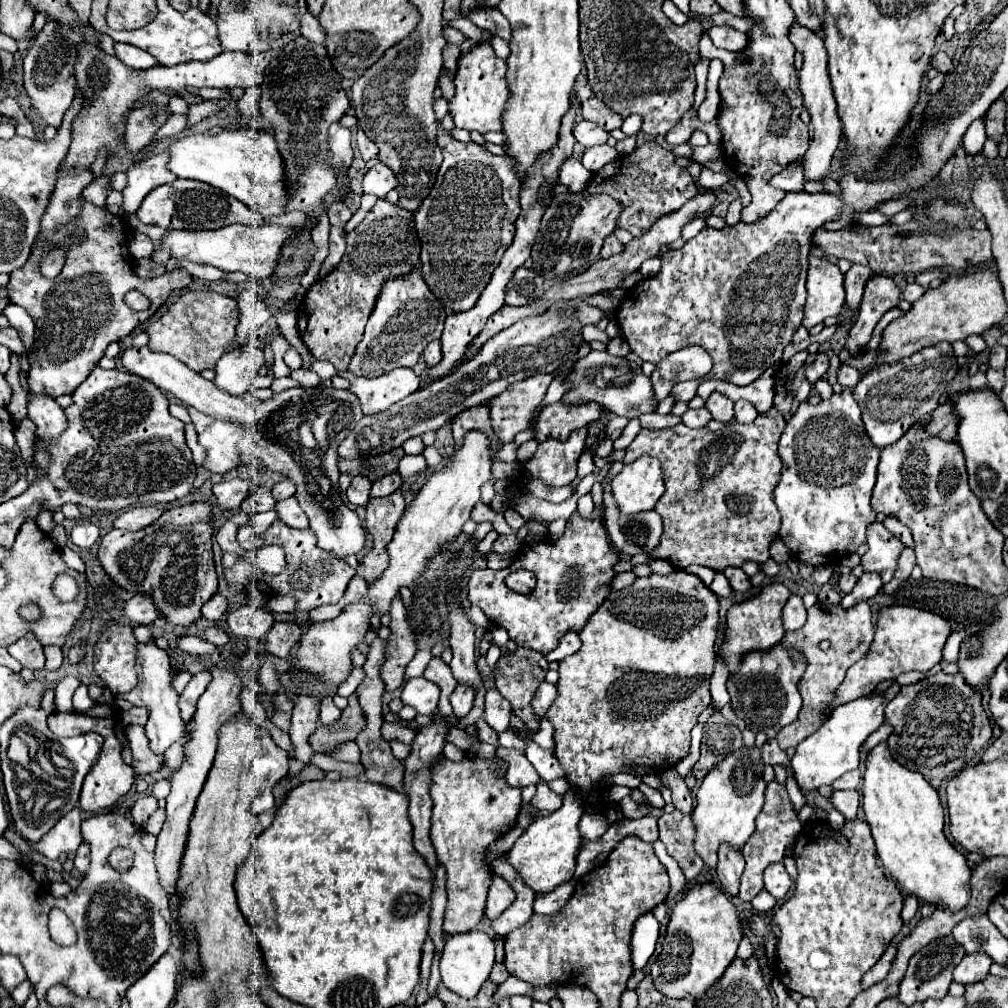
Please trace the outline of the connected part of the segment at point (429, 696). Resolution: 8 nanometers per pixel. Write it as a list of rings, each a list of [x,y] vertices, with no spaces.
[[[425,677],[409,679],[403,687],[401,695],[403,705],[415,707],[419,715],[435,715],[437,713],[437,701],[439,701],[439,687],[435,683],[427,681]]]

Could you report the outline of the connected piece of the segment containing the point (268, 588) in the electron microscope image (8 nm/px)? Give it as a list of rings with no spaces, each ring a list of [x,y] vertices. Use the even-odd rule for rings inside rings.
[[[279,519],[265,533],[253,533],[251,525],[241,527],[237,531],[237,541],[241,545],[243,559],[239,563],[235,563],[231,569],[225,569],[225,581],[229,585],[229,591],[233,591],[235,595],[241,595],[243,599],[247,599],[251,587],[255,587],[257,591],[261,591],[265,595],[293,595],[297,599],[297,607],[291,615],[293,615],[293,621],[299,625],[305,625],[309,621],[311,609],[321,607],[321,605],[339,603],[341,597],[345,595],[347,583],[355,575],[355,569],[349,567],[345,561],[335,559],[333,555],[327,555],[327,551],[317,547],[317,539],[311,529],[291,529],[285,523],[281,523]],[[265,545],[281,545],[285,549],[287,569],[283,573],[273,575],[273,577],[269,577],[265,573],[255,575],[255,555],[253,553]]]

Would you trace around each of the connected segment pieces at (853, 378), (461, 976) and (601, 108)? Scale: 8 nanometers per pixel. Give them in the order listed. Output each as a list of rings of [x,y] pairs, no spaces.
[[[841,365],[841,367],[839,367],[839,373],[837,373],[837,379],[839,379],[839,383],[841,383],[843,387],[855,387],[855,385],[859,383],[861,375],[859,375],[859,371],[857,371],[855,367],[851,367],[851,365]]]
[[[473,929],[463,935],[453,935],[447,939],[443,955],[441,955],[441,963],[439,963],[443,985],[453,993],[465,999],[471,999],[477,995],[479,987],[489,977],[493,963],[495,963],[495,941],[487,933]]]
[[[595,97],[581,103],[581,115],[583,115],[583,119],[597,123],[605,131],[619,129],[621,123],[623,123],[623,119],[615,111],[611,111],[603,101],[599,101]]]

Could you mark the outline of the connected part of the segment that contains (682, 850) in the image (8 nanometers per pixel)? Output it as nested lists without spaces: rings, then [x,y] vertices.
[[[681,811],[663,813],[659,817],[659,841],[667,847],[667,853],[679,863],[687,881],[693,881],[701,873],[703,861],[693,849],[691,815],[685,815]]]

